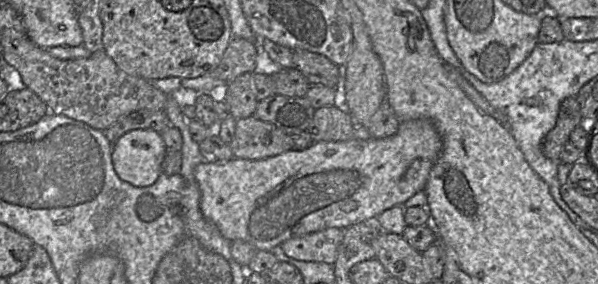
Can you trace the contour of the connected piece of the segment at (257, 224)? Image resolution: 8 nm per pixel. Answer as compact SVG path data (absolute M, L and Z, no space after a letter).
M420 118L400 122L397 132L385 138L356 136L346 141L316 141L305 150L292 149L259 160L231 158L223 162L204 161L194 170L201 192L200 210L230 242L242 240L258 250L271 251L291 238L332 227L346 229L376 218L396 205L403 205L425 189L442 147L442 138L433 122Z

